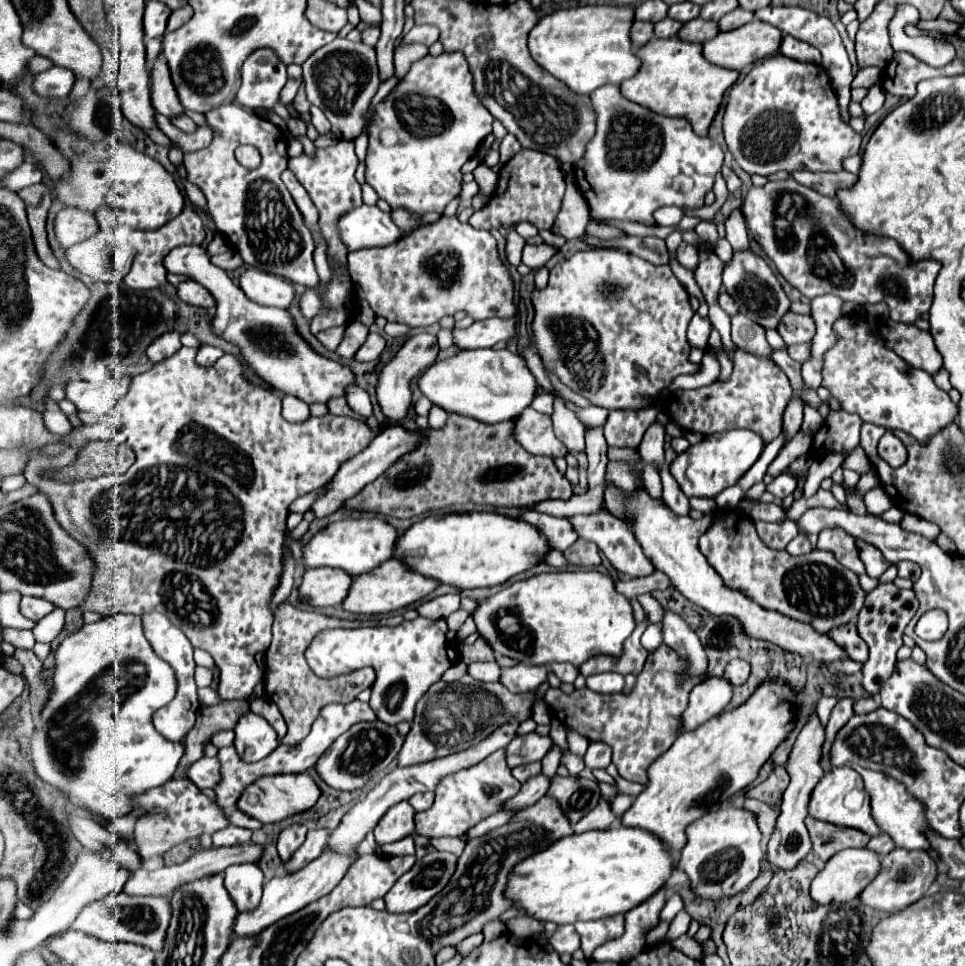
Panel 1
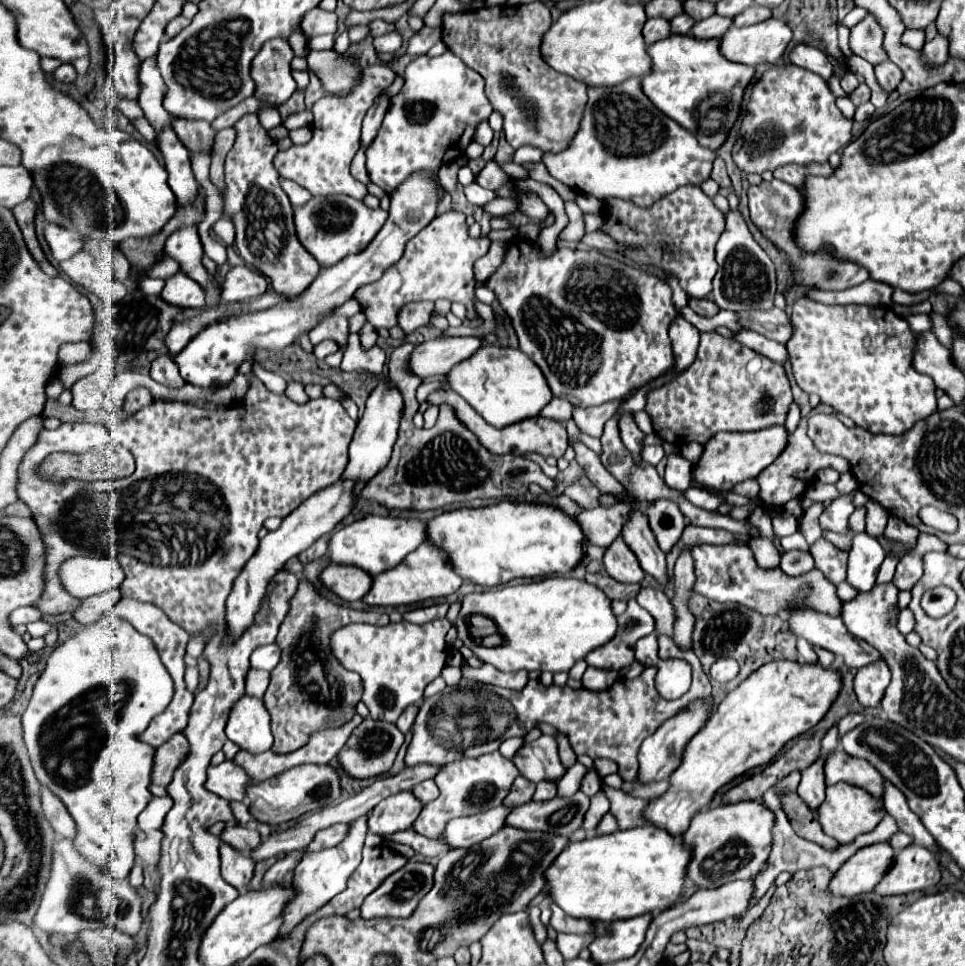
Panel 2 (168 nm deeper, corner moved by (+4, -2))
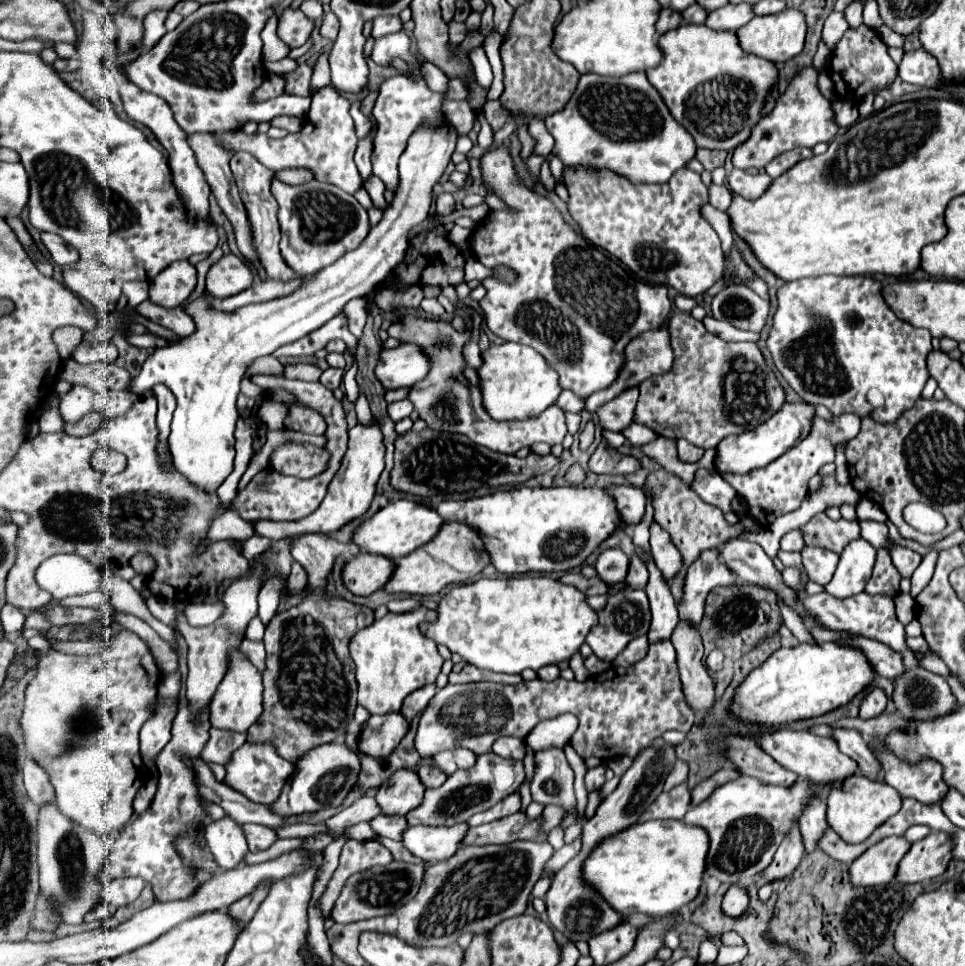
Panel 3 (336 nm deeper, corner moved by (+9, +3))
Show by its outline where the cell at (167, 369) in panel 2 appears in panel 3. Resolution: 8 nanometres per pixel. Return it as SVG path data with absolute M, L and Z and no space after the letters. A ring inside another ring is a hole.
M156 384L152 390L154 390L154 396L158 400L158 418L156 418L158 428L160 428L160 446L158 446L158 450L160 450L160 458L166 462L170 458L166 440L168 440L168 434L170 434L170 422L172 422L172 412L176 408L176 398L170 392L170 388L164 386L164 384Z

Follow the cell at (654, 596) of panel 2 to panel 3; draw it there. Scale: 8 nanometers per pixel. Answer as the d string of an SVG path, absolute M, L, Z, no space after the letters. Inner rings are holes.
M632 556L632 560L630 560L630 570L628 570L626 582L632 590L644 590L648 584L648 570L644 568L644 564L640 560L636 560L636 556Z

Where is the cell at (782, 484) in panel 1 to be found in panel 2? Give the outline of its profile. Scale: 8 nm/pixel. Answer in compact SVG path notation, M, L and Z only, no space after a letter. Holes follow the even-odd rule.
M819 403L815 409L811 409L811 413L809 413L807 417L803 417L803 419L799 421L799 427L791 433L789 445L787 445L785 453L781 453L781 457L779 457L773 465L769 465L769 469L765 469L765 471L757 477L757 483L759 483L759 501L761 501L763 507L767 507L767 509L783 509L783 505L785 505L787 501L791 501L791 499L795 499L795 497L801 497L801 495L807 491L807 487L813 483L815 473L817 473L819 469L823 469L823 467L837 469L839 473L847 473L847 471L849 471L849 461L845 461L843 457L819 453L819 451L815 449L813 441L809 441L809 435L807 435L807 421L809 421L809 417L811 417L813 413L815 413L815 415L817 415L817 413L835 413L843 425L855 427L849 417L837 413L837 411L835 411L833 407L829 407L829 405L821 405L821 403Z

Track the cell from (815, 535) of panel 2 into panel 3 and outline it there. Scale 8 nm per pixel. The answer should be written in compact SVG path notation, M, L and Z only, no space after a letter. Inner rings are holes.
M792 530L788 534L782 536L782 542L780 542L780 548L782 550L802 550L804 548L804 536L800 530Z

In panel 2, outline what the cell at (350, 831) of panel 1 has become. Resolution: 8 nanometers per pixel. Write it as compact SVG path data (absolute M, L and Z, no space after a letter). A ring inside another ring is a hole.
M359 817L357 821L353 821L349 835L339 845L335 845L331 849L323 849L319 853L307 851L305 857L301 857L301 861L295 869L295 875L293 875L295 895L283 909L283 923L279 929L279 937L289 935L297 923L301 923L307 915L315 913L317 907L323 907L331 897L335 897L337 893L341 893L347 887L349 875L357 869L357 865L361 861L361 849L363 849L365 835L367 835L367 817Z

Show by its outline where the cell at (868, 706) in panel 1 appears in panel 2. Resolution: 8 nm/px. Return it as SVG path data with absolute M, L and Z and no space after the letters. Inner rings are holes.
M857 713L843 717L843 719L839 721L839 725L837 725L837 727L839 727L839 739L841 739L845 733L849 733L851 729L855 729L861 721L863 721L863 715L857 715Z

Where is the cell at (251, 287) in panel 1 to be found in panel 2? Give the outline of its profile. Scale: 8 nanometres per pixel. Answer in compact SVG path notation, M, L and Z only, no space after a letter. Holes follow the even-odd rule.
M245 265L231 267L221 283L221 301L249 301L261 297L267 289L267 279Z

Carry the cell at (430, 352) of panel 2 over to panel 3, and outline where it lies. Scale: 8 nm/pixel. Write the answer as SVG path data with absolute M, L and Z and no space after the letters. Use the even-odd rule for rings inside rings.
M402 344L396 348L384 348L376 366L376 376L384 388L412 386L428 376L432 368L432 356L418 344Z

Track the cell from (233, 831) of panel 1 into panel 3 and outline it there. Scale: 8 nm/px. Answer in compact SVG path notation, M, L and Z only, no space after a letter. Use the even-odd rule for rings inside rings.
M244 824L242 826L244 836L248 840L250 852L258 852L258 850L266 850L274 840L276 840L276 832L268 826L260 826L260 824Z

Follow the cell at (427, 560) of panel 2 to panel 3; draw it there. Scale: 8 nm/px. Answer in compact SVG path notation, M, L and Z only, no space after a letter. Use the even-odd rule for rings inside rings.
M450 522L450 524L444 524L430 542L426 542L424 546L416 548L408 556L394 562L394 572L386 582L384 590L392 594L398 594L398 592L420 594L420 596L438 594L442 588L450 584L460 584L474 578L478 572L482 572L484 566L488 566L488 562L490 562L488 554L476 530L458 522Z

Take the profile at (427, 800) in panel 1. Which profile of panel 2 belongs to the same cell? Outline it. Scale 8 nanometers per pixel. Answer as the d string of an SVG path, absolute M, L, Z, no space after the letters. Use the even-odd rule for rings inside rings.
M427 779L427 781L419 783L419 785L415 785L411 791L415 793L415 797L417 797L423 805L427 805L427 803L431 803L433 799L439 797L439 789L437 789L437 785L435 785L433 779Z

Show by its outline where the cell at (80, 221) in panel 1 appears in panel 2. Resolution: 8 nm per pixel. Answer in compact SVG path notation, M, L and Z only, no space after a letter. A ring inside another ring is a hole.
M47 225L45 239L57 261L65 261L67 257L73 257L73 253L79 253L83 247L83 239L79 233L63 229L59 225Z

